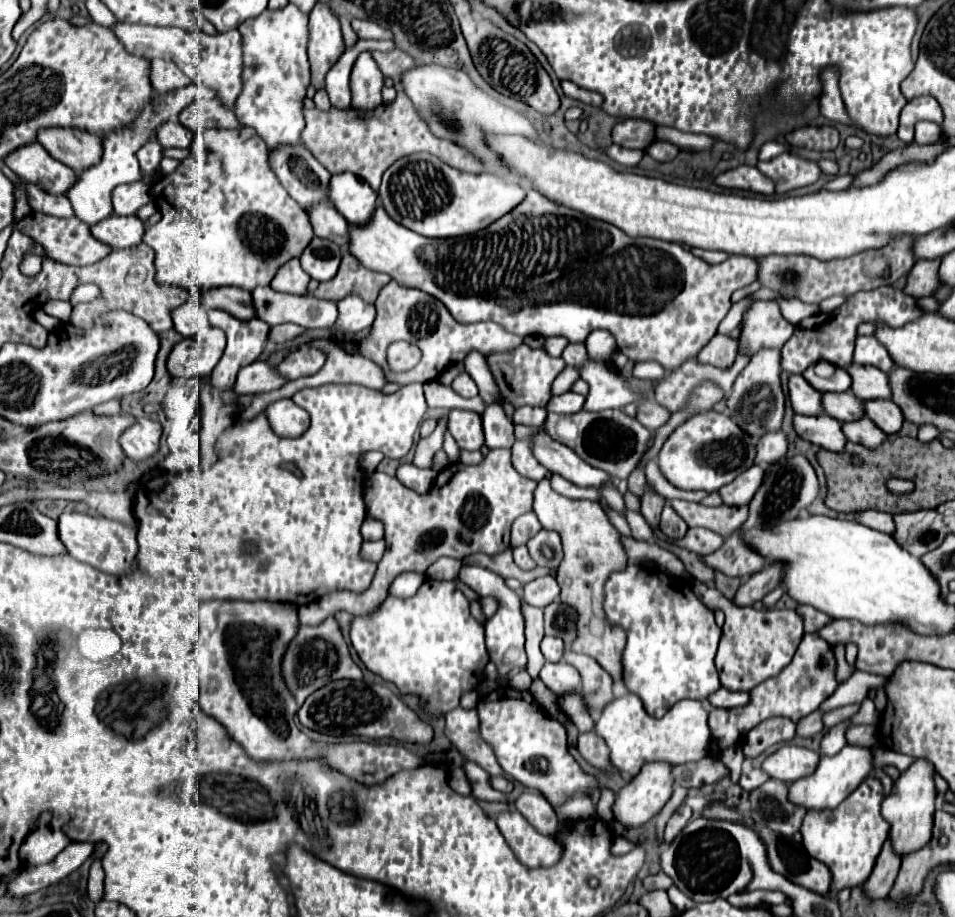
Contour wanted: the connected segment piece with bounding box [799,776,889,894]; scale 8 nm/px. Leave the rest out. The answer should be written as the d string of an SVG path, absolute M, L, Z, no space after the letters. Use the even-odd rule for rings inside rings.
M869 776L837 806L837 810L807 810L799 830L803 834L803 846L809 850L809 856L829 866L833 874L833 894L863 884L869 878L881 846L889 836L889 822L881 816L883 796L881 782Z

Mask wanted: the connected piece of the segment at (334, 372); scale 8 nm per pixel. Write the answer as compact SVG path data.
M317 338L317 340L311 340L309 342L313 348L321 350L327 360L325 360L325 366L313 374L313 376L307 376L307 378L297 378L297 380L291 380L287 386L283 386L281 390L273 390L269 392L269 398L267 400L277 400L277 398L291 398L295 392L303 390L303 388L317 388L317 386L323 386L323 384L361 384L361 386L367 386L367 388L383 388L385 386L385 378L383 378L383 370L375 364L375 362L369 362L367 358L361 358L361 356L351 356L347 354L333 338Z

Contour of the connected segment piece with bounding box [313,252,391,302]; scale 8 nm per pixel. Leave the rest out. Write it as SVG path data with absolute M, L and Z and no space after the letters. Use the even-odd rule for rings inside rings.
M345 252L337 276L329 282L319 284L319 288L313 292L313 296L321 298L321 300L339 302L347 294L355 292L355 294L361 294L367 302L375 302L379 290L387 282L391 282L391 278L387 274L365 268L355 256Z

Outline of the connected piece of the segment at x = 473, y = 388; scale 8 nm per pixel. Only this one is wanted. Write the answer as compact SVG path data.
M465 372L465 374L461 374L461 378L457 378L457 382L453 382L453 386L451 386L457 394L461 394L463 398L473 398L473 396L477 396L477 384L473 382L473 378Z

